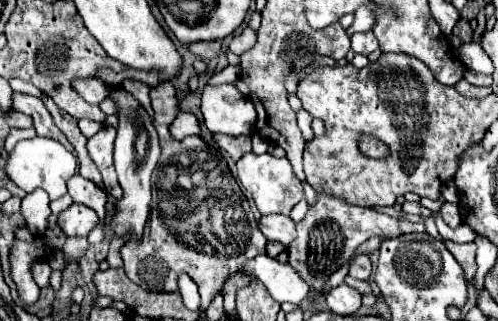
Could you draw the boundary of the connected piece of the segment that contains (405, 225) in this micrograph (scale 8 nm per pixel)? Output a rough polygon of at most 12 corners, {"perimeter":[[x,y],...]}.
{"perimeter":[[317,195],[297,223],[289,265],[309,285],[325,281],[371,237],[426,233],[371,207]]}

